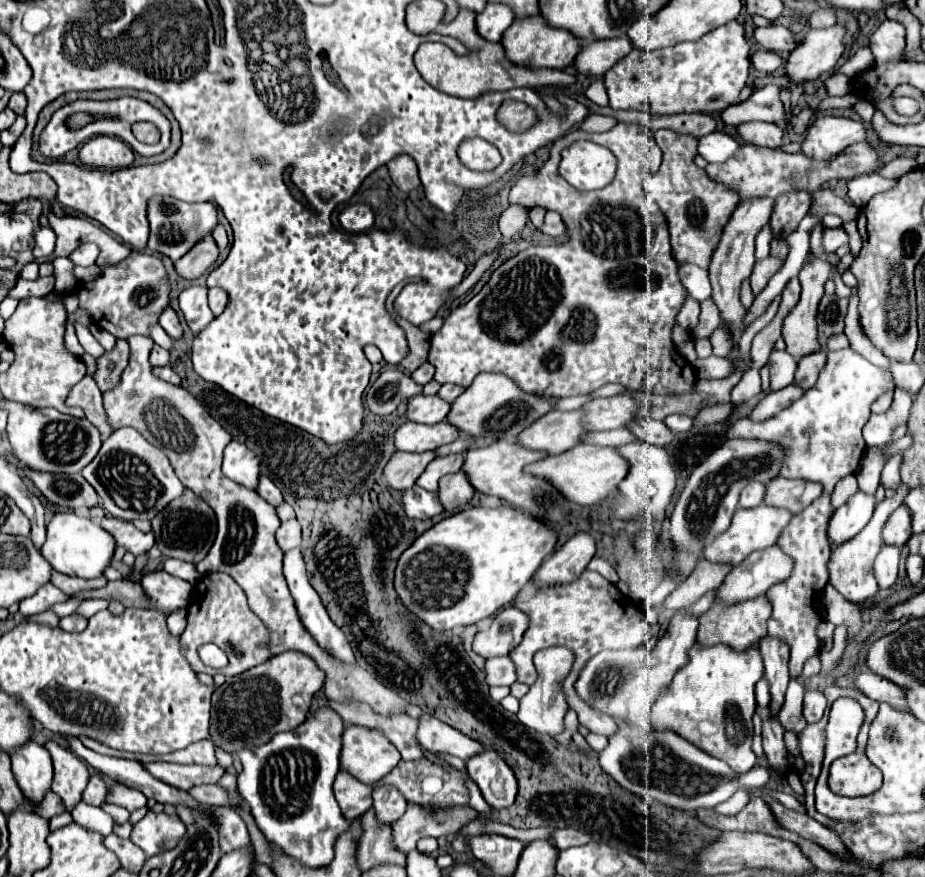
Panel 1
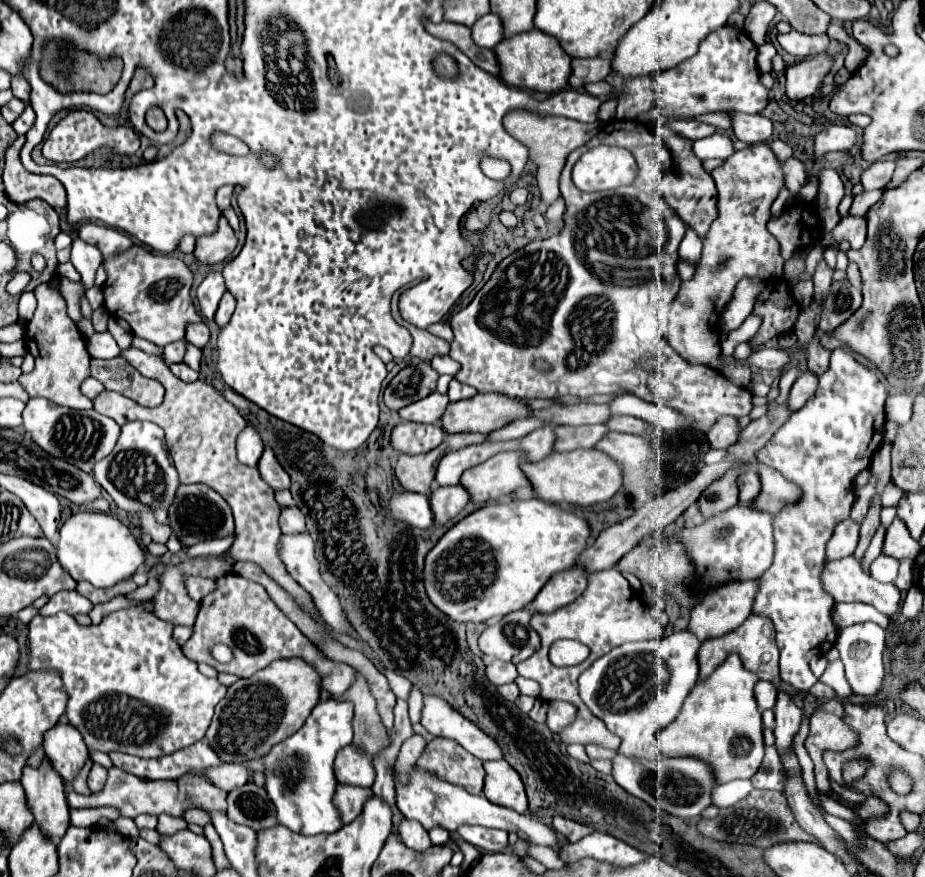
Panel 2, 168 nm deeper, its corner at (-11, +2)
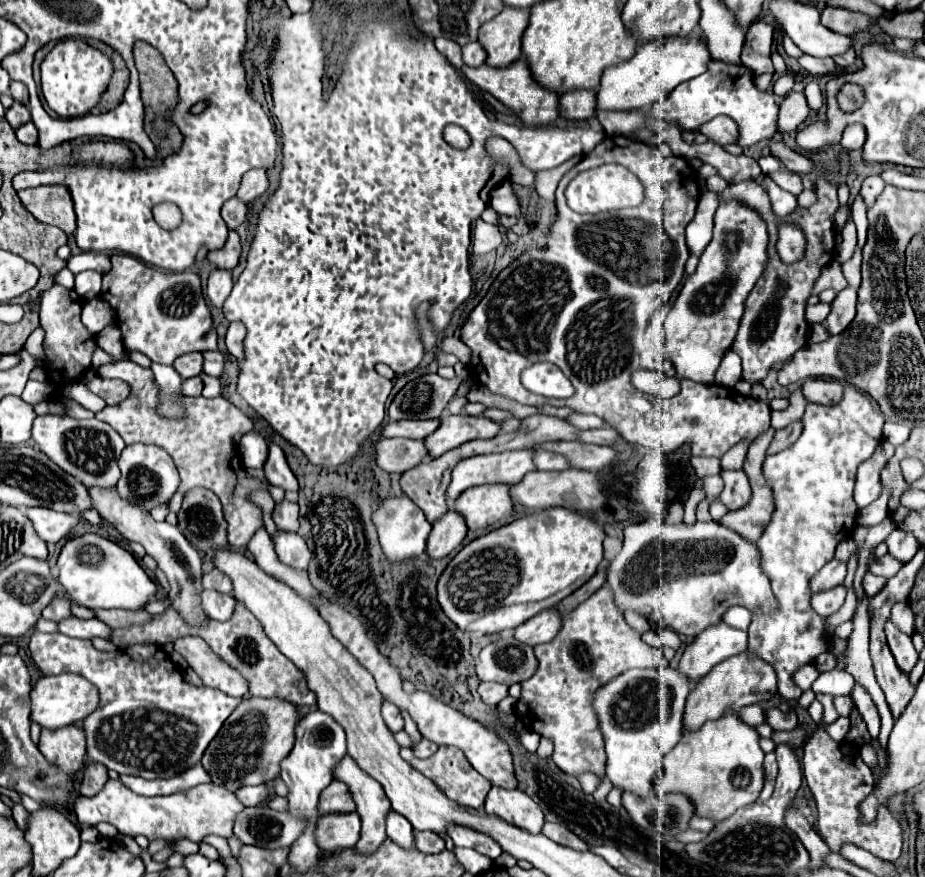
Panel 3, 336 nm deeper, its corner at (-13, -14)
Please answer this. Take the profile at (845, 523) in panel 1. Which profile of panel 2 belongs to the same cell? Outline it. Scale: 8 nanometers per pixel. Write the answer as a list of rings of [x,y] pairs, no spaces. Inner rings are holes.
[[[843,520],[837,524],[829,544],[827,544],[827,560],[839,560],[853,554],[859,540],[859,524],[853,520]]]

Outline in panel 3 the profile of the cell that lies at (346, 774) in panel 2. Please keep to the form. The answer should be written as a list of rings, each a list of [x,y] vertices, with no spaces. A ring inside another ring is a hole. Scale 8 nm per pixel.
[[[333,780],[319,798],[319,808],[323,808],[323,814],[329,812],[353,812],[355,810],[355,800],[347,788],[345,782]]]

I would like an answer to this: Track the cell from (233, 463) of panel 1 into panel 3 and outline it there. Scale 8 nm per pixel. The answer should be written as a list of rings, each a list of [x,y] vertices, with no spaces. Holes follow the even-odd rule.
[[[249,432],[241,438],[239,454],[245,468],[259,470],[267,460],[267,442],[257,432]]]

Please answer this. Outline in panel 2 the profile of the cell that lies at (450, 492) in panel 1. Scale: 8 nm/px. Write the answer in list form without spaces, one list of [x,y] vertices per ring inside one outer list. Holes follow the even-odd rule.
[[[461,484],[437,488],[431,494],[431,510],[435,512],[433,516],[435,524],[445,526],[467,506],[467,502],[469,502],[469,492]]]

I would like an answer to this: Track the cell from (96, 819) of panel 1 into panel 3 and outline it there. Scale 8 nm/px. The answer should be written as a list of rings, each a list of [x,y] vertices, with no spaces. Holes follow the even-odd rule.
[[[35,632],[29,642],[29,652],[45,676],[73,672],[91,680],[91,684],[99,690],[99,706],[83,720],[83,732],[87,736],[87,766],[103,764],[107,770],[115,770],[119,774],[155,780],[159,776],[173,776],[175,772],[183,772],[183,768],[197,764],[227,716],[239,704],[239,698],[231,698],[207,686],[195,688],[193,684],[185,682],[181,670],[177,670],[167,652],[157,644],[133,644],[113,652],[101,652],[95,650],[89,640],[71,638],[61,632]]]

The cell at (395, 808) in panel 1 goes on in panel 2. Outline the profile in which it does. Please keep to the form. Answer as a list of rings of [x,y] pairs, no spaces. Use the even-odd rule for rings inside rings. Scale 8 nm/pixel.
[[[415,734],[413,738],[405,740],[405,744],[401,746],[401,752],[397,756],[397,778],[401,782],[407,782],[409,768],[411,768],[411,764],[417,762],[417,758],[425,750],[425,746],[427,746],[427,742],[425,742],[425,738],[421,734]]]

